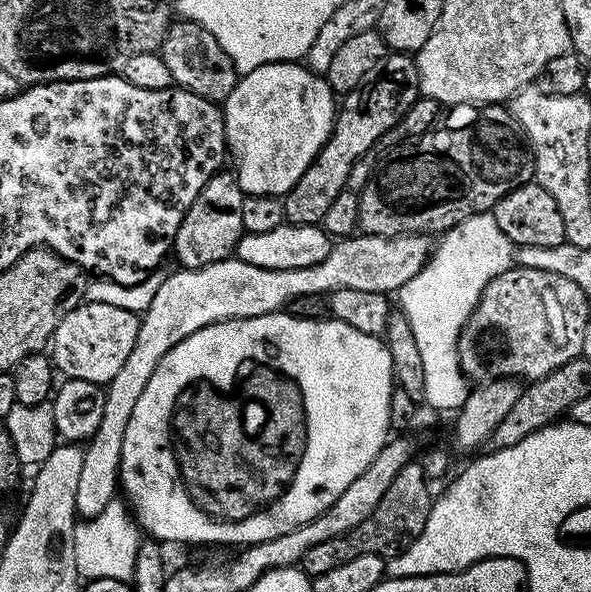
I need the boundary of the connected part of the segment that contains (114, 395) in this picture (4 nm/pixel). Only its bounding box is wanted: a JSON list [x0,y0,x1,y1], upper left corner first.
[77,232,433,520]

